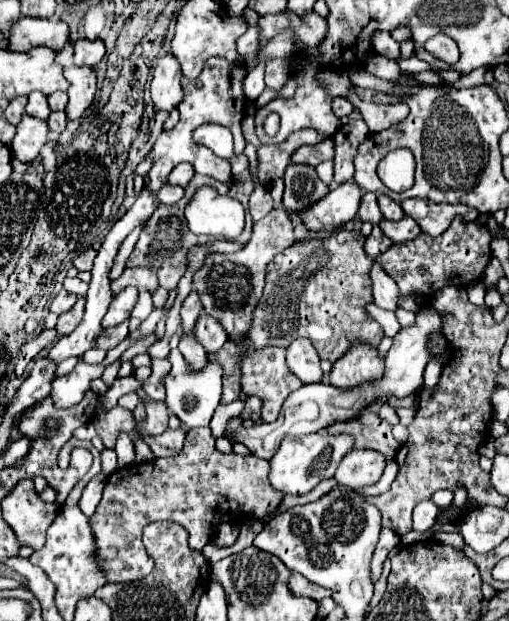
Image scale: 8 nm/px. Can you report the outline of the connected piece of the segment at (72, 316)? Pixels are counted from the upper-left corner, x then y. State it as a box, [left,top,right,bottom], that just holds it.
[56,297,86,335]

